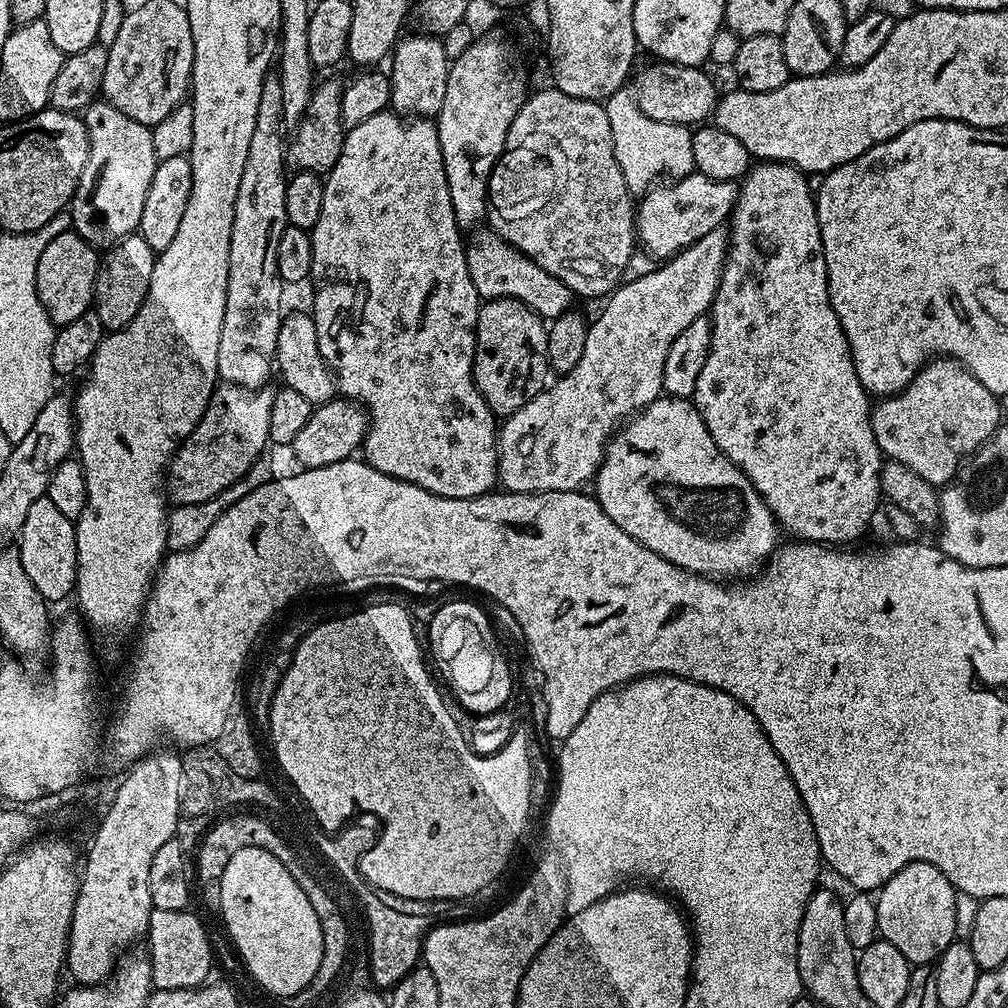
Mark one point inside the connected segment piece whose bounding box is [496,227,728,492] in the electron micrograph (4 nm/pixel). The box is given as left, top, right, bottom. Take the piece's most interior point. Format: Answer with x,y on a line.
555,443

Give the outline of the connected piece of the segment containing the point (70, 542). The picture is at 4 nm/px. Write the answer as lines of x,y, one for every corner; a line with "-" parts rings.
44,495
31,503
18,533
22,567
42,598
49,602
64,600
76,590
76,525
66,518

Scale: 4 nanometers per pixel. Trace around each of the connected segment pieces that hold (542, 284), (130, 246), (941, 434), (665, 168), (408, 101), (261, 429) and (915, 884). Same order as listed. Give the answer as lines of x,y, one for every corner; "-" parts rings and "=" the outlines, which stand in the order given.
484,230
473,231
467,237
464,253
474,290
478,290
481,301
517,300
534,309
546,322
557,320
573,307
573,292
561,280
554,278
554,274
546,274
538,262
519,252
513,244
507,244
497,232
480,231
=
139,234
119,240
103,253
96,270
94,310
98,318
102,318
105,330
125,328
134,318
134,314
138,314
150,290
150,274
154,274
156,258
157,253
150,246
146,246
=
933,358
920,369
920,372
901,392
881,399
880,405
872,408
872,429
881,453
888,460
902,462
918,478
933,486
943,486
956,475
962,461
971,456
990,439
1002,423
1000,417
1001,401
974,374
965,370
957,360
=
631,87
620,88
603,101
603,106
606,118
610,118
614,154
618,158
622,178
626,178
629,192
643,194
661,178
689,176
695,169
692,132
682,124
654,122
654,118
646,118
=
431,34
405,35
391,53
390,104
397,113
408,118
435,118
446,98
449,59
443,39
=
221,383
217,387
210,398
203,418
198,422
198,426
194,426
194,430
185,438
183,444
176,449
166,469
166,481
168,480
168,488
172,491
171,503
173,505
206,502
222,494
222,490
238,482
238,478
242,478
246,470
250,470
250,466
254,466
254,462
265,455
264,447
269,447
270,444
268,439
270,410
276,397
276,392
270,389
271,387
268,386
243,388
237,384
226,383
=
930,862
908,864
885,882
875,897
879,939
890,942
913,966
928,966
940,959
956,940
956,888

